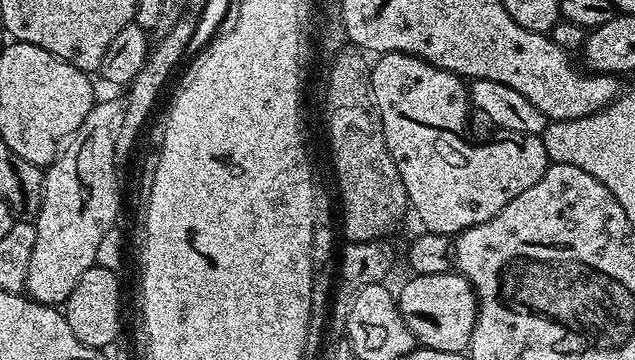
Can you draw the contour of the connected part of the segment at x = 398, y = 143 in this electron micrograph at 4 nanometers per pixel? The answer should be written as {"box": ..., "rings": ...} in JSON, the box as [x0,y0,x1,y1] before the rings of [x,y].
{"box":[371,51,549,237],"rings":[[[388,51],[380,54],[376,59],[379,60],[374,60],[371,68],[371,95],[375,98],[375,108],[379,110],[387,148],[393,157],[393,165],[397,165],[397,173],[401,173],[401,181],[405,185],[405,193],[407,194],[410,210],[413,212],[413,215],[415,211],[416,217],[427,226],[424,228],[426,228],[430,234],[454,237],[458,235],[459,232],[469,229],[473,225],[481,225],[485,221],[497,217],[497,213],[501,213],[501,209],[505,209],[505,205],[509,205],[509,201],[513,201],[513,197],[525,193],[525,189],[529,189],[531,186],[537,185],[537,181],[541,181],[541,177],[546,173],[549,166],[549,160],[547,158],[547,150],[540,136],[504,131],[498,136],[500,139],[491,139],[488,143],[470,143],[470,141],[467,140],[469,87],[454,71],[446,71],[440,67],[434,67],[432,63],[426,63],[425,60],[419,59],[415,55],[402,55],[400,51]]]}

